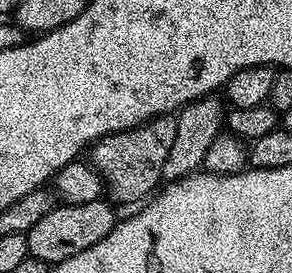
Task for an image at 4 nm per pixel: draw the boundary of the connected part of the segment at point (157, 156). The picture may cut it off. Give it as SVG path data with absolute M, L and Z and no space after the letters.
M176 116L153 117L144 125L118 133L108 133L106 137L93 142L91 164L101 174L104 188L114 202L122 201L125 205L132 201L144 202L162 184L163 163L167 163L167 155L171 155L176 126Z

